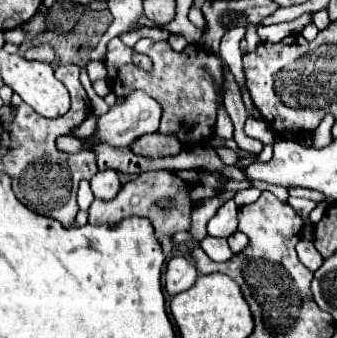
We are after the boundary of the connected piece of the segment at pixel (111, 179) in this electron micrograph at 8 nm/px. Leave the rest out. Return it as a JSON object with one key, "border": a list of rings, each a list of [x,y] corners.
{"border":[[[115,169],[97,171],[95,177],[91,179],[91,189],[93,189],[95,197],[99,197],[99,199],[113,199],[117,195],[119,187],[121,187],[121,183],[119,183]]]}

